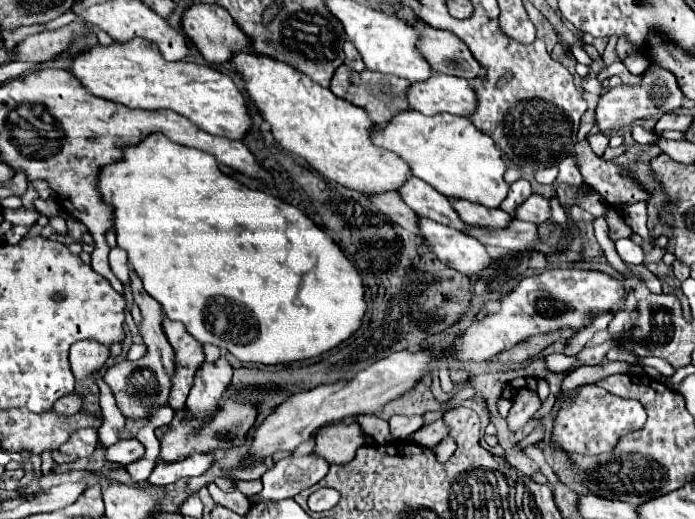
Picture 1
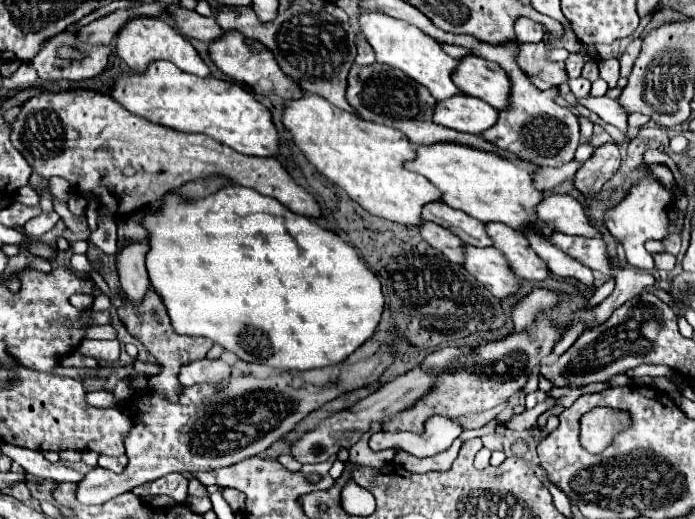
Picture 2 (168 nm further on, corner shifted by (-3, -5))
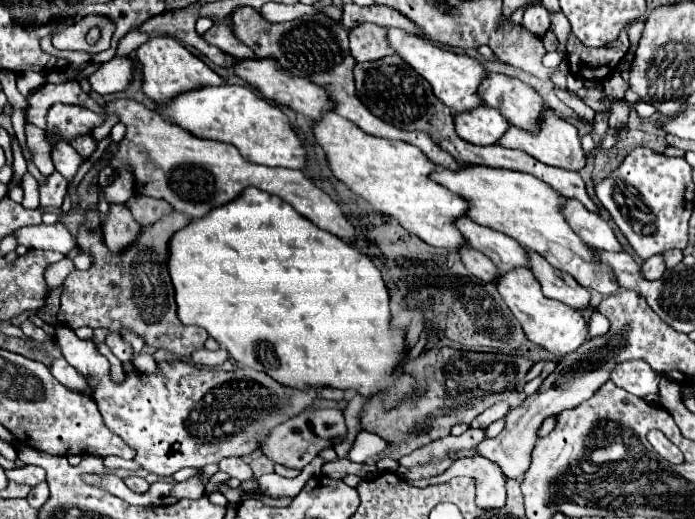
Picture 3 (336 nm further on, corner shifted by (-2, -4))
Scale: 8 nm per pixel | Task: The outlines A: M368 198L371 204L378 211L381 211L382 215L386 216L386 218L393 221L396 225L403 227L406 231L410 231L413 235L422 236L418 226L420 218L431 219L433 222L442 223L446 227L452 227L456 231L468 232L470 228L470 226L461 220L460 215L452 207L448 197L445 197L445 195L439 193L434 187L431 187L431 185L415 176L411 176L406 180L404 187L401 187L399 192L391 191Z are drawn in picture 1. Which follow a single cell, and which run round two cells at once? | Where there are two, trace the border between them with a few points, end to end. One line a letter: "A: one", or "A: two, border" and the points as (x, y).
A: two, border (399, 192), (398, 194), (402, 200), (419, 218)

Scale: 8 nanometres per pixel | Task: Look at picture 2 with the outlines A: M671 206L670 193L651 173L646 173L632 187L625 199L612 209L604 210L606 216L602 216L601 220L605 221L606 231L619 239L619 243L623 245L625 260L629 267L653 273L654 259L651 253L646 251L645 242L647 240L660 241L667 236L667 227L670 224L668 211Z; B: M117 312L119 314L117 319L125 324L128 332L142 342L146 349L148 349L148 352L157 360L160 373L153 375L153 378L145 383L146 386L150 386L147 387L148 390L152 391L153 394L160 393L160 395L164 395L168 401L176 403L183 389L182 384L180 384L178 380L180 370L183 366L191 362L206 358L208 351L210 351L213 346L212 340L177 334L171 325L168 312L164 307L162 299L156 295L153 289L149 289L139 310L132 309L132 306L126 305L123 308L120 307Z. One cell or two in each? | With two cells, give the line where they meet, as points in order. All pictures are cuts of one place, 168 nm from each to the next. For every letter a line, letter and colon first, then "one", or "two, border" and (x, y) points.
A: one
B: one

